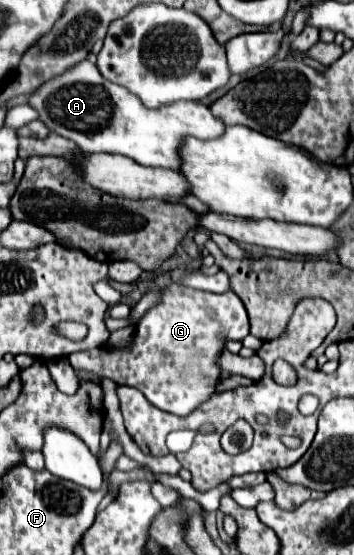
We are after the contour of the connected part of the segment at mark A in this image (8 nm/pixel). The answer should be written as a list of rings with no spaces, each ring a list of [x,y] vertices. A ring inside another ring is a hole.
[[[89,61],[79,63],[65,75],[39,87],[31,97],[31,107],[39,111],[39,119],[51,131],[75,141],[81,151],[119,153],[139,165],[165,167],[173,171],[181,169],[181,147],[187,137],[209,141],[221,137],[227,127],[205,103],[175,103],[161,111],[147,109],[137,95],[101,77],[97,65]]]

